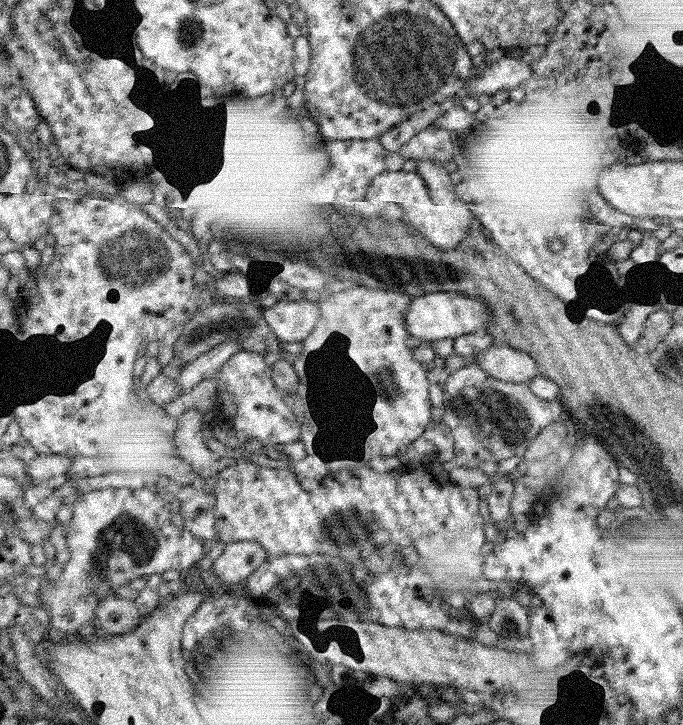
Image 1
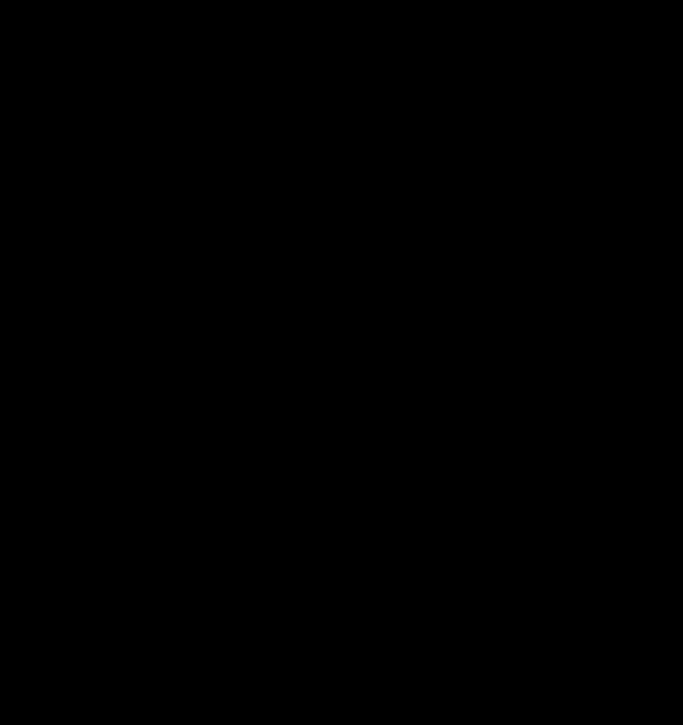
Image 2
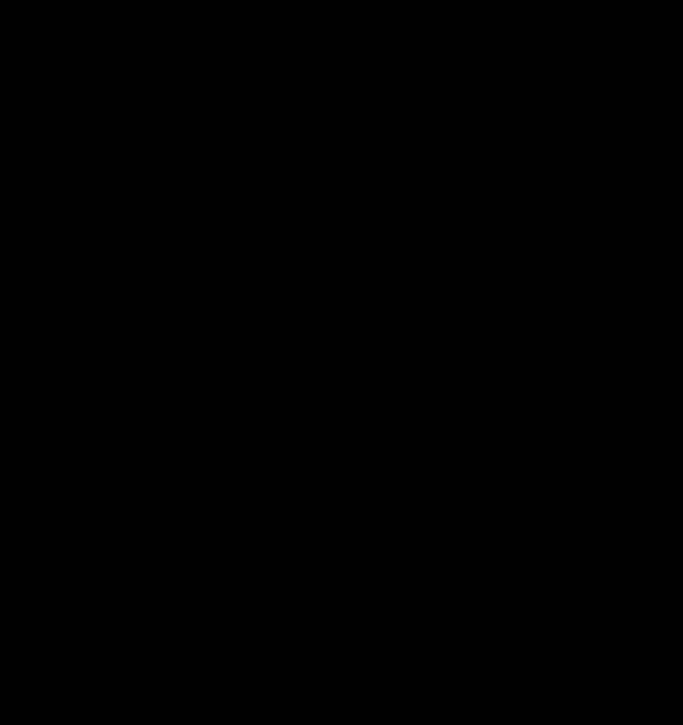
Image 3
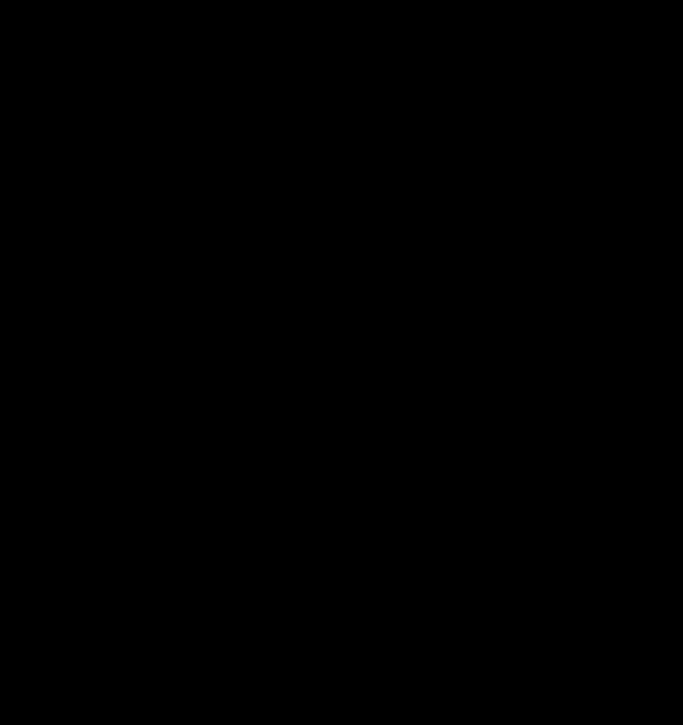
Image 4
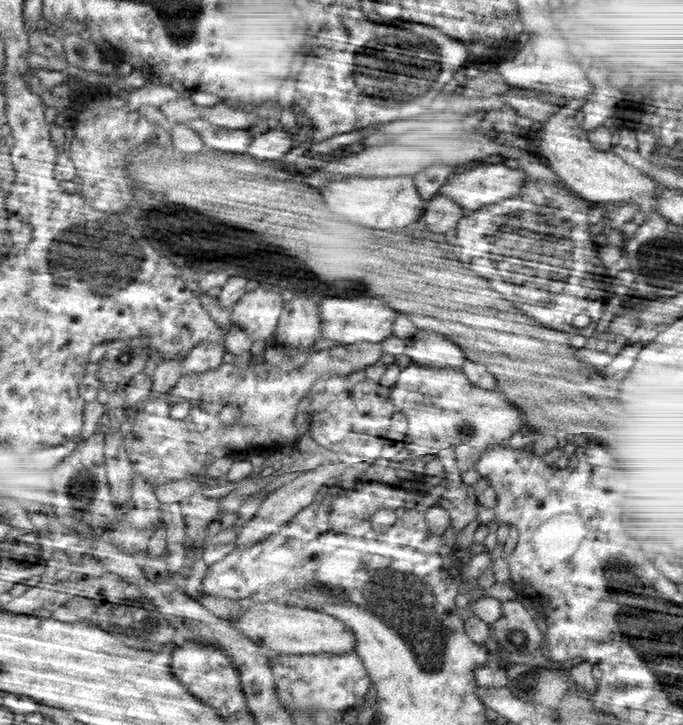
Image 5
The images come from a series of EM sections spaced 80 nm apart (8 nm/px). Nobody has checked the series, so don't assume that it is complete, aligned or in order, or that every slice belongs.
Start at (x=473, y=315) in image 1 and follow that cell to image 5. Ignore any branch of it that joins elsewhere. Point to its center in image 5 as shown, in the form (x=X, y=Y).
(x=347, y=322)

